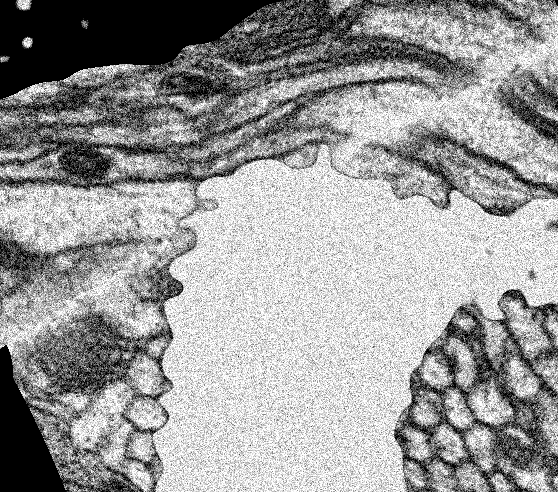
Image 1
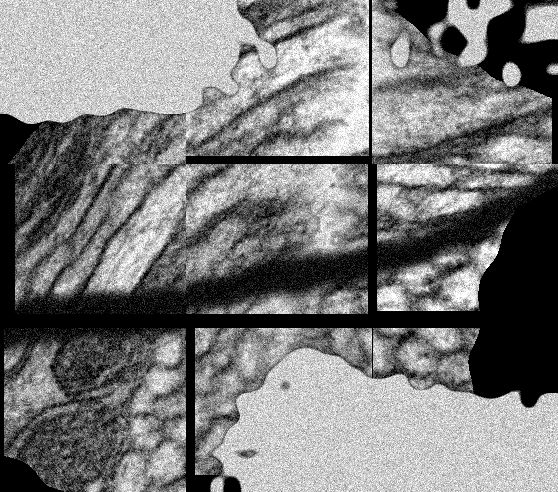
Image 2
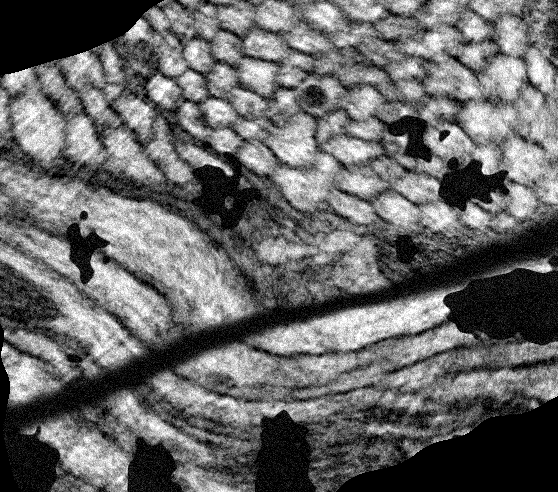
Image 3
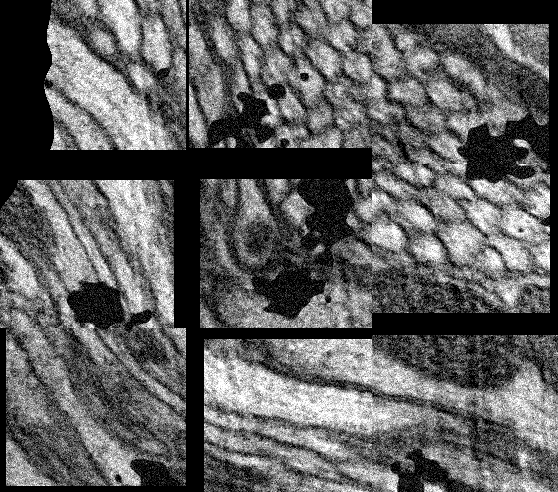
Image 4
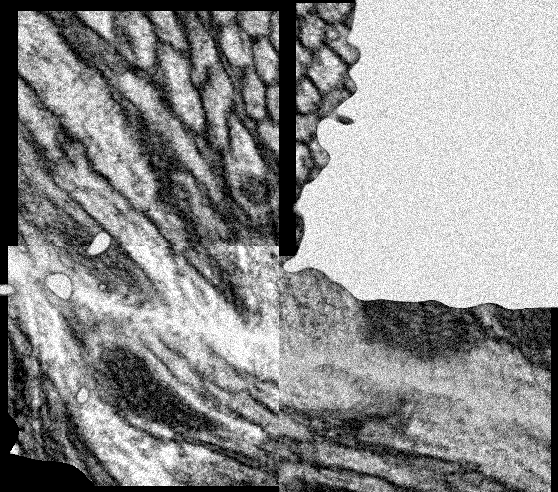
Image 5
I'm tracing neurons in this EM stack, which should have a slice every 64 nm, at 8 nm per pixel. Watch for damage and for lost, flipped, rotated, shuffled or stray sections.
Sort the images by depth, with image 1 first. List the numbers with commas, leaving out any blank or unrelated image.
1, 3, 2, 4, 5

